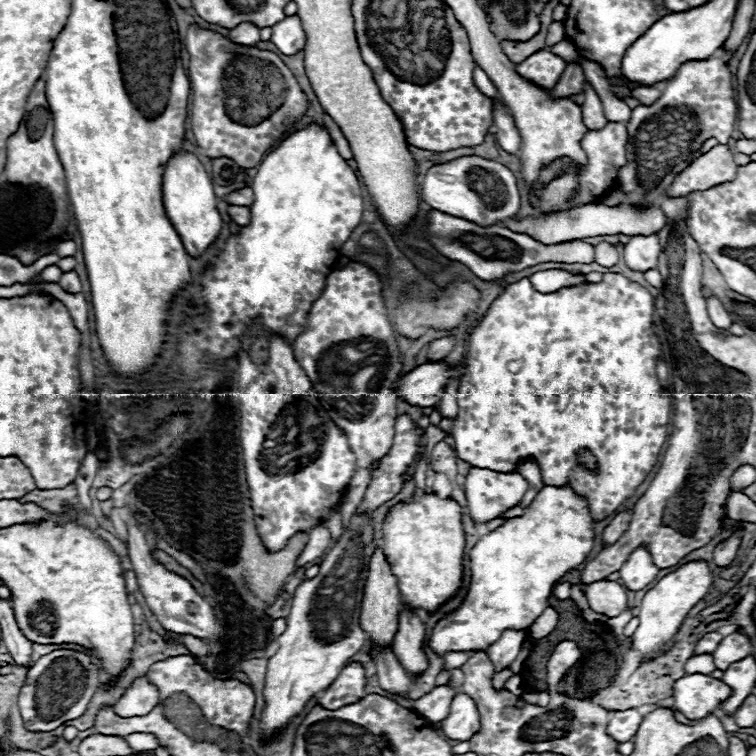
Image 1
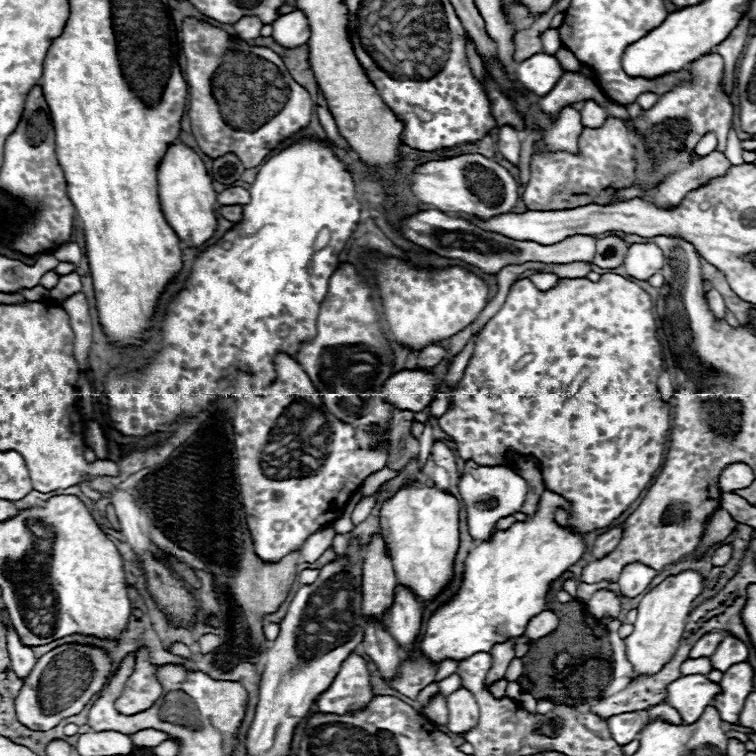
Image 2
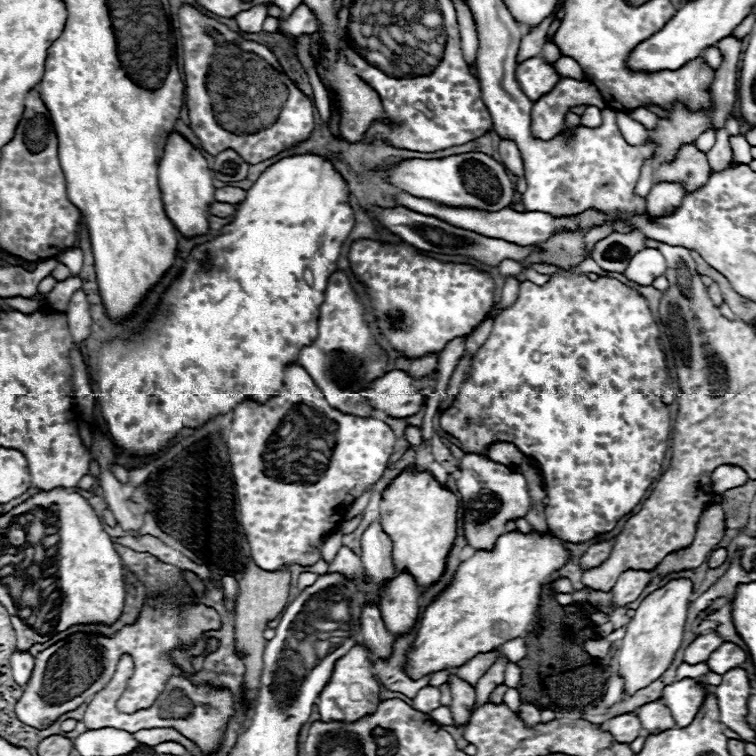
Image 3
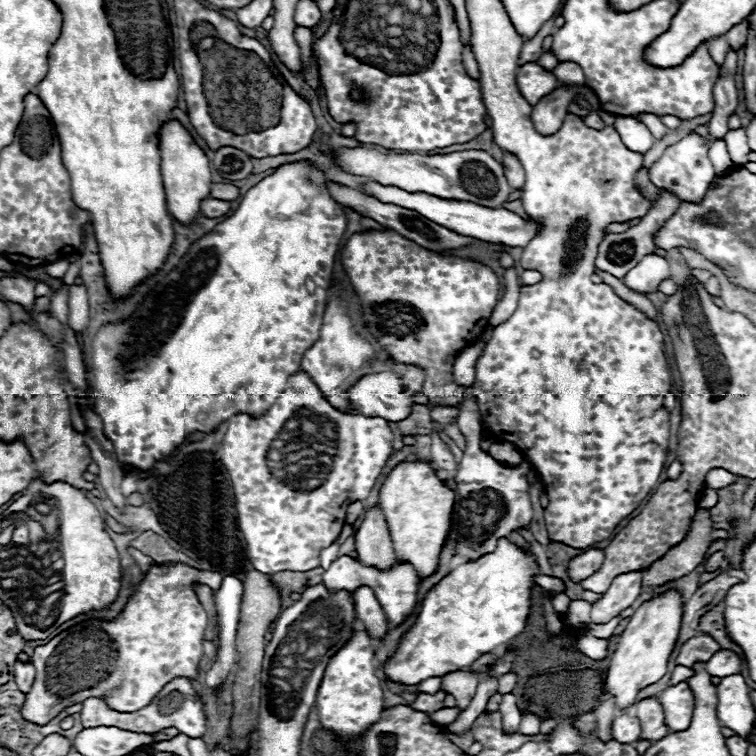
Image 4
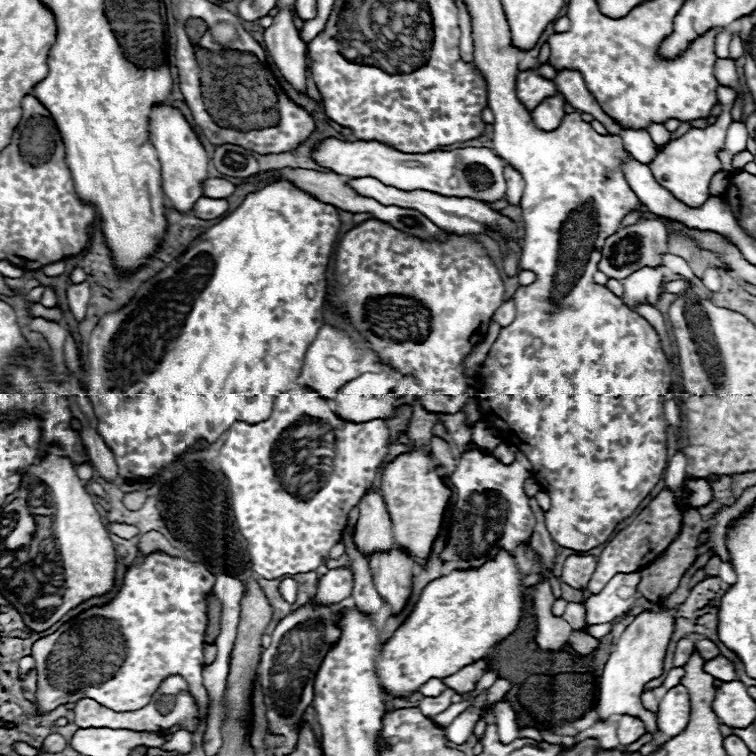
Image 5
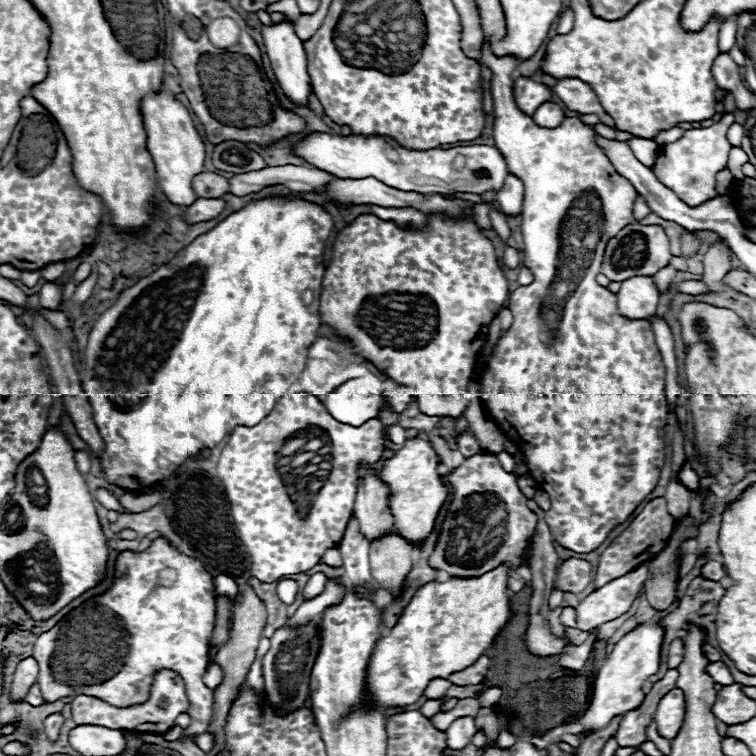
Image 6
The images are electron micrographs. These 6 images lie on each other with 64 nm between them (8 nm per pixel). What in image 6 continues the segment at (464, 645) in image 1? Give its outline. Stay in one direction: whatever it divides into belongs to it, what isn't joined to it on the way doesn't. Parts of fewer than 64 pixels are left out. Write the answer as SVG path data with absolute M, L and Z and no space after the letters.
M500 564L484 576L450 576L446 582L422 586L398 624L376 642L368 664L368 690L374 702L382 708L414 704L430 680L448 678L474 664L512 618L508 578L508 564Z

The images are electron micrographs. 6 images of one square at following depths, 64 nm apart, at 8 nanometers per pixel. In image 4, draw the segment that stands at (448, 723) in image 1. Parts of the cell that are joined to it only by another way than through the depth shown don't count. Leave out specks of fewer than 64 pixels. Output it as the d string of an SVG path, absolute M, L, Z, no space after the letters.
M458 670L458 672L450 672L448 676L444 676L442 684L444 684L444 690L456 698L456 708L464 710L464 708L468 708L472 696L476 692L478 680L480 680L480 676Z

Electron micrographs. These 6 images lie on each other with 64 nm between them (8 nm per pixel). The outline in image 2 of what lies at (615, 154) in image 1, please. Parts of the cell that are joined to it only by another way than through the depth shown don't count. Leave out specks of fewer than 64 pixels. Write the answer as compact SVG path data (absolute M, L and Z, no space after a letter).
M606 118L600 128L584 128L578 140L580 154L534 152L530 162L530 182L522 196L528 210L568 210L586 204L610 204L618 188L628 188L634 180L634 146L622 120Z

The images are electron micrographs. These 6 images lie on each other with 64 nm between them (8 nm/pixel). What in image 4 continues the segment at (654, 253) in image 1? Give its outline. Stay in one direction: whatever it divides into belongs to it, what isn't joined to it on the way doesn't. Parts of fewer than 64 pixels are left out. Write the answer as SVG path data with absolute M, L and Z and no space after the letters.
M648 254L644 256L644 260L636 264L636 268L628 272L628 276L622 278L622 282L636 292L656 292L660 280L668 276L670 276L668 262L658 254Z

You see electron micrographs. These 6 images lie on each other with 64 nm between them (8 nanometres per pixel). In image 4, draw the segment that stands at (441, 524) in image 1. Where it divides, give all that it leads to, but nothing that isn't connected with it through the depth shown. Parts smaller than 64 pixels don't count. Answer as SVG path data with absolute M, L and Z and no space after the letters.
M402 462L386 478L380 490L380 508L388 524L398 562L410 562L420 578L436 572L442 546L450 532L454 492L444 486L426 462Z

